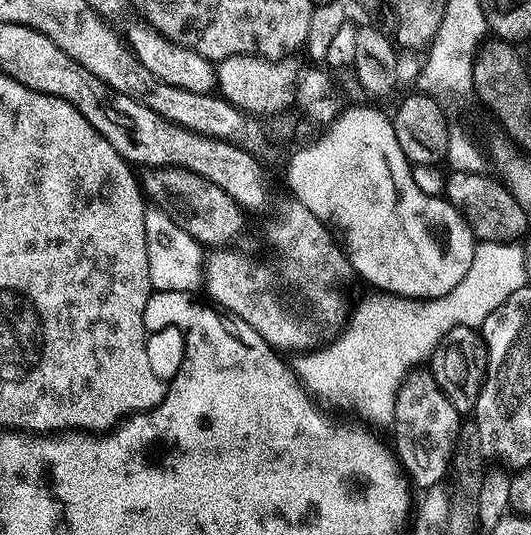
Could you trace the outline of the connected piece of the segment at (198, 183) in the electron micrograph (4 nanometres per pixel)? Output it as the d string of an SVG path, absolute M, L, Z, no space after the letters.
M178 165L150 167L143 173L146 174L141 174L140 184L149 204L165 211L180 228L188 231L188 235L192 235L192 239L196 239L199 245L203 247L222 247L233 242L230 240L241 231L242 216L244 216L242 206L235 203L232 195L228 195L228 191L220 191L220 187L216 187L216 183L212 183L188 169L182 169Z

